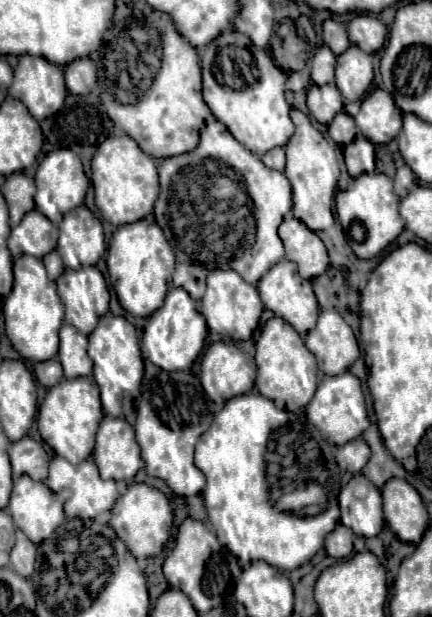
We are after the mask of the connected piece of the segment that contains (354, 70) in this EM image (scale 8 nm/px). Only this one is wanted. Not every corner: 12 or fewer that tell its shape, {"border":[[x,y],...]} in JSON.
{"border":[[356,45],[338,55],[336,85],[346,101],[362,99],[372,55]]}

